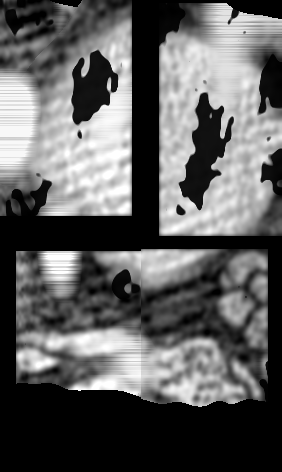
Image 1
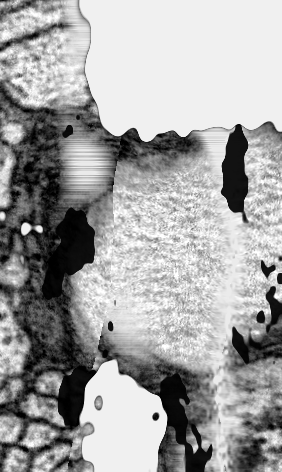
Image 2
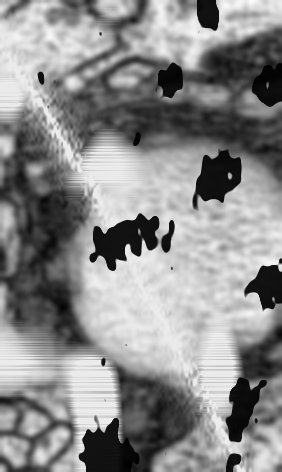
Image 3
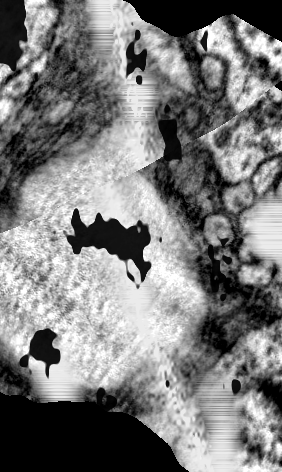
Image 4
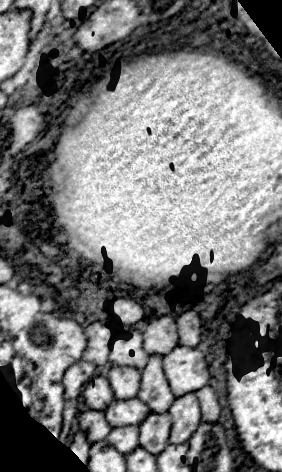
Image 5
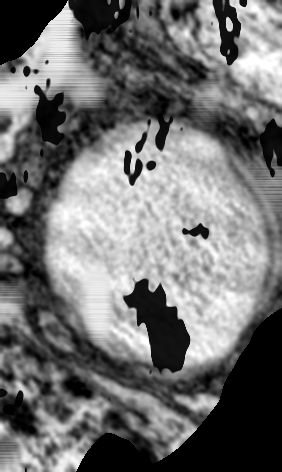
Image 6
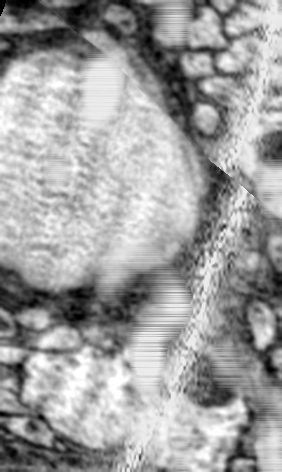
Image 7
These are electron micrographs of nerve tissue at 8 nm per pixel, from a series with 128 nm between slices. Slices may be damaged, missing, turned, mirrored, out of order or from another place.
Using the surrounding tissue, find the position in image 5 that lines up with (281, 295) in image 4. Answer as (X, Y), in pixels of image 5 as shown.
(211, 357)

